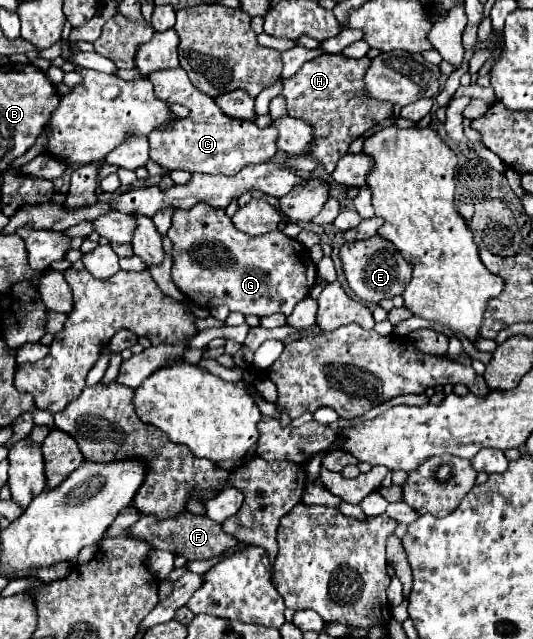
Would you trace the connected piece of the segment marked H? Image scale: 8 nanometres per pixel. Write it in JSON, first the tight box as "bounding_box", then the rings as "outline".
{"bounding_box":[282,53,392,173],"outline":[[[342,53],[322,55],[304,63],[290,79],[284,79],[282,95],[288,105],[288,115],[304,119],[314,127],[316,145],[312,147],[310,157],[322,161],[326,173],[334,171],[336,163],[344,157],[354,139],[392,115],[392,105],[388,105],[388,101],[372,101],[370,97],[364,97],[364,89],[360,85],[364,85],[368,65],[370,57],[348,59]]]}

